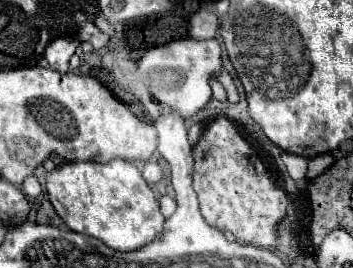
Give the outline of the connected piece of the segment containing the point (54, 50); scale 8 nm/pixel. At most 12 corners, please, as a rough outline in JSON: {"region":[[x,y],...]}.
{"region":[[57,37],[43,57],[67,73],[69,59],[79,47],[77,37]]}

